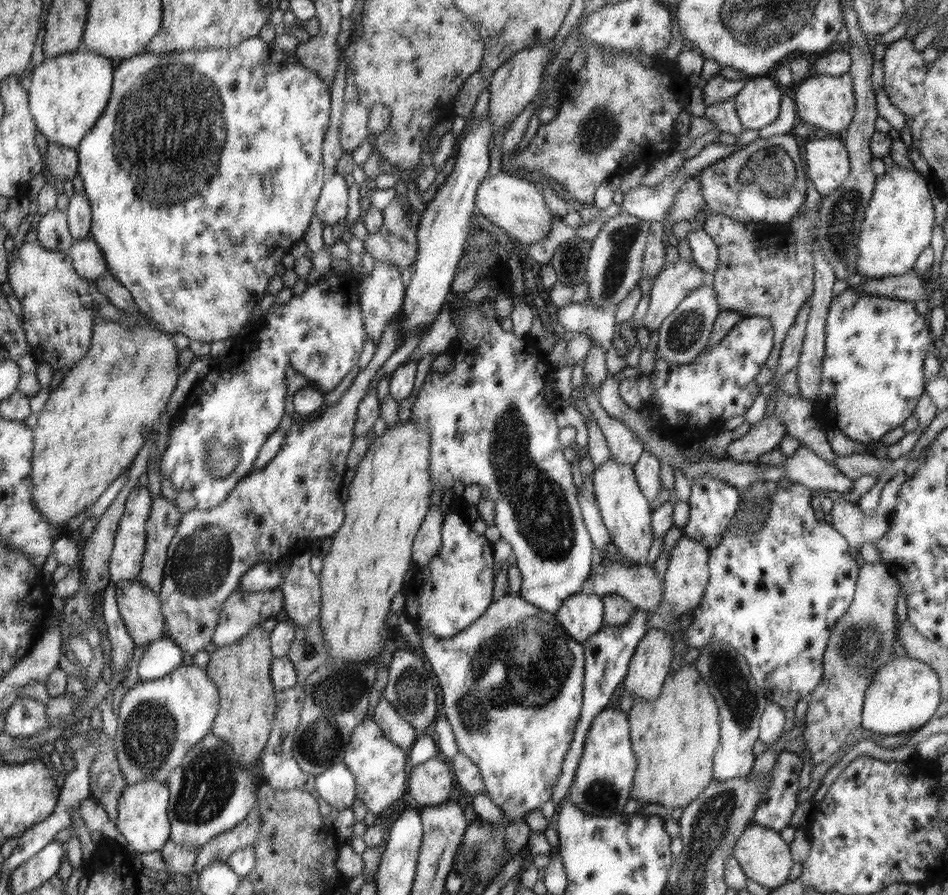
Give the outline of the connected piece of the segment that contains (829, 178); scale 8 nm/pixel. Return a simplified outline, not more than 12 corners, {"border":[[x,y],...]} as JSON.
{"border":[[839,135],[805,139],[808,178],[821,196],[851,172]]}

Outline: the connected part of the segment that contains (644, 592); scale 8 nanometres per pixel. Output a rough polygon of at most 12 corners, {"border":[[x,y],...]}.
{"border":[[602,561],[588,579],[603,598],[616,594],[650,614],[664,581],[650,565]]}

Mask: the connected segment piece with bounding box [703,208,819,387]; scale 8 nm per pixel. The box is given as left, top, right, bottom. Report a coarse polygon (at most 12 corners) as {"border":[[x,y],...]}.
{"border":[[819,208],[788,224],[788,250],[723,214],[711,285],[721,312],[764,317],[775,378],[783,340],[815,290]]}

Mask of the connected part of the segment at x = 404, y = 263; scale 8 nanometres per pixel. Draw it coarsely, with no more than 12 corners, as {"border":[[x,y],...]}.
{"border":[[394,199],[364,249],[400,271],[419,257],[418,234]]}

